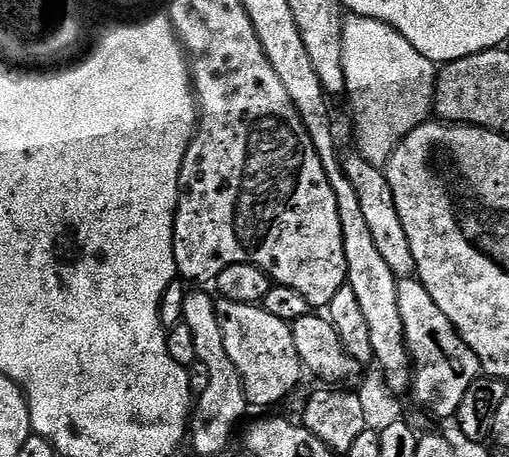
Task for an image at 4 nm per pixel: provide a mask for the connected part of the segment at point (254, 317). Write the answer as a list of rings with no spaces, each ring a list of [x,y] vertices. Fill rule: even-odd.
[[[222,298],[216,300],[216,305],[227,356],[241,374],[248,402],[254,408],[273,407],[283,402],[296,389],[297,382],[303,376],[292,326],[279,317],[271,317],[263,305]]]

